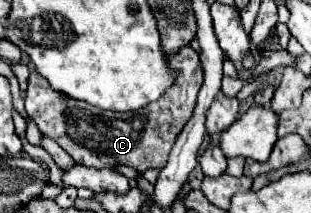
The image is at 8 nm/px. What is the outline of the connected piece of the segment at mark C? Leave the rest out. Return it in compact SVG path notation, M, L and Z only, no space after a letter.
M191 46L181 48L173 58L169 58L169 64L173 70L179 70L175 84L159 100L155 100L155 104L139 108L139 112L125 114L105 112L87 102L73 100L61 92L55 92L47 80L33 70L25 96L27 116L39 126L41 134L53 138L77 164L93 168L131 166L137 172L145 172L149 168L159 170L163 164L167 164L167 156L179 132L193 114L197 94L203 84L203 68L197 52Z

